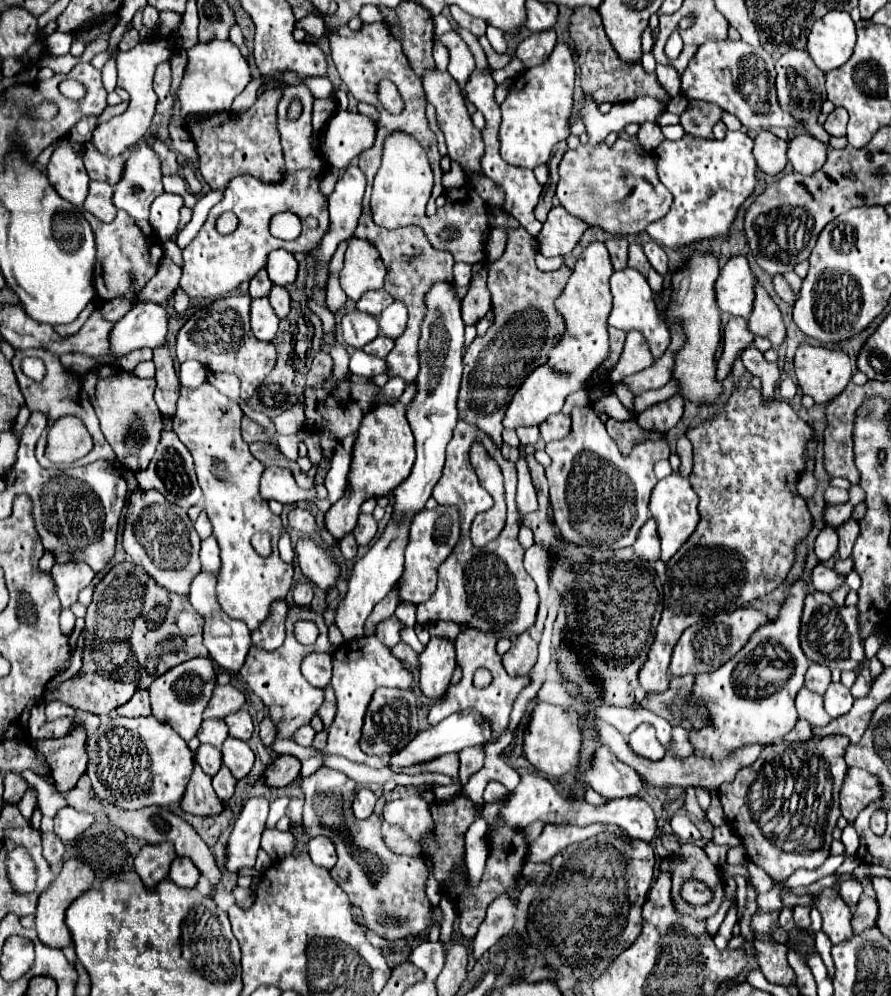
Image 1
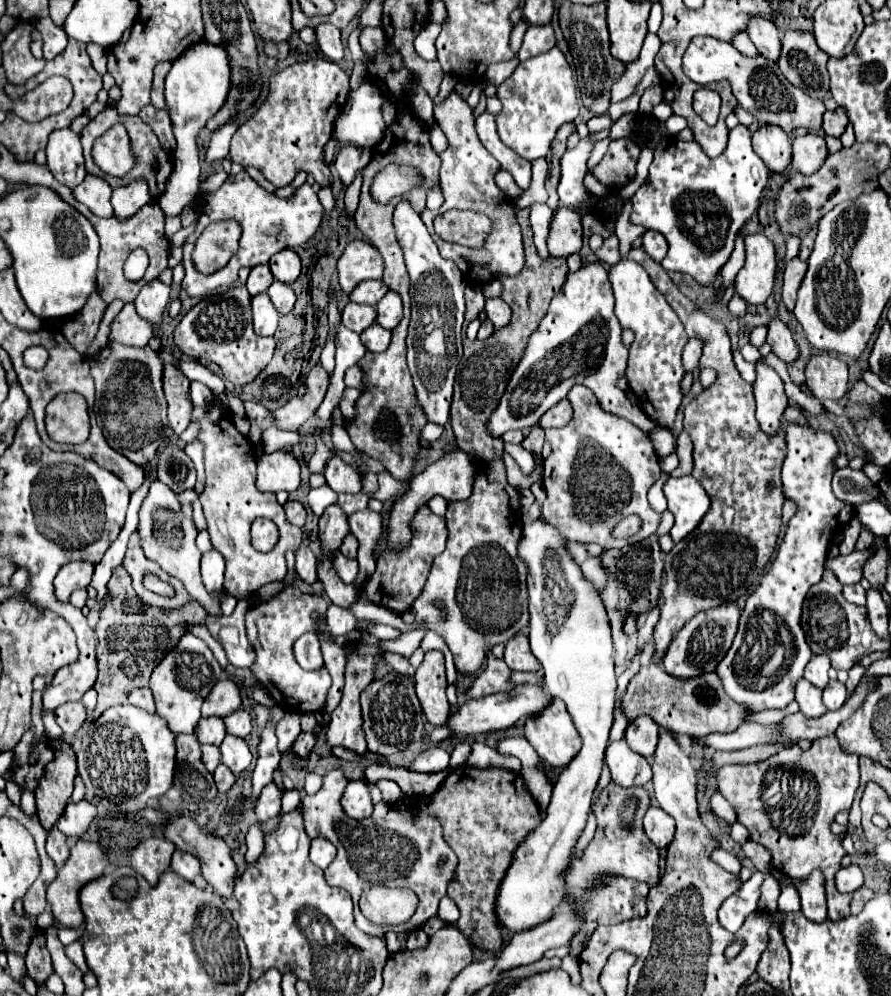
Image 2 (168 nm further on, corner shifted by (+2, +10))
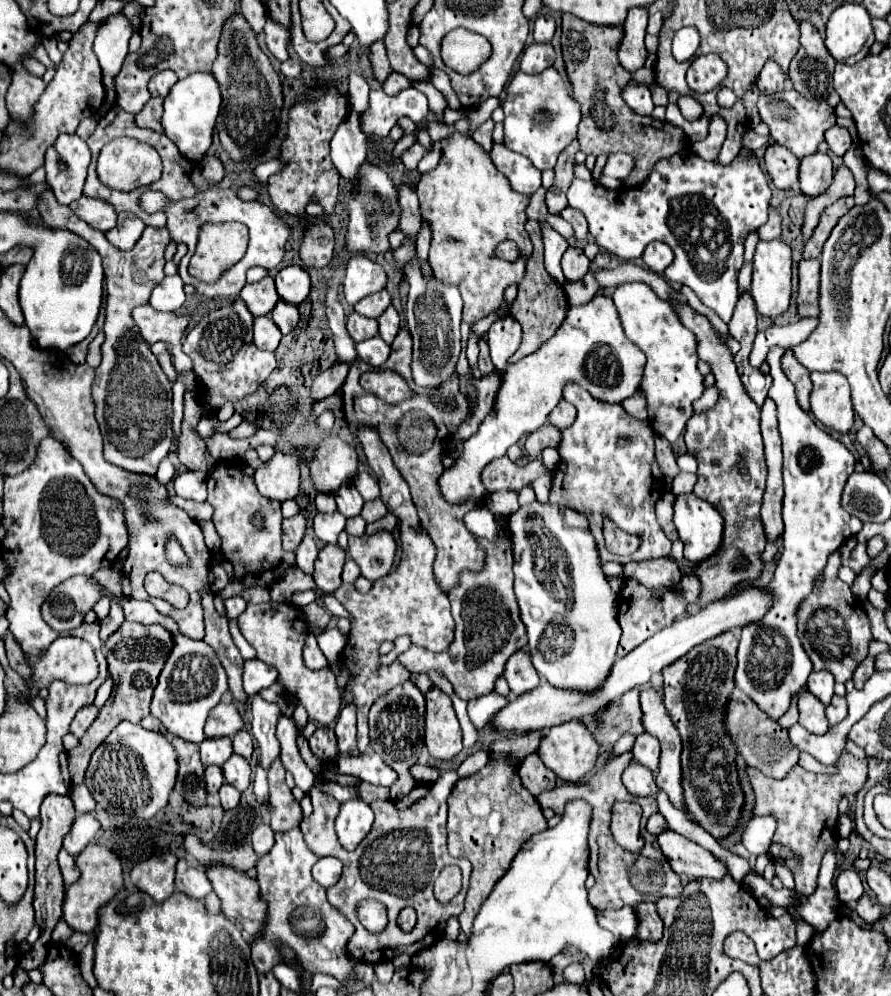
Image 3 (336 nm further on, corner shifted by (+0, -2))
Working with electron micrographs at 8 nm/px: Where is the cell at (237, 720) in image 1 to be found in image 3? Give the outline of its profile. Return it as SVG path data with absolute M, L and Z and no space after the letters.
M239 730L239 732L233 736L233 750L235 750L235 754L251 760L253 740L251 740L251 736L249 736L247 730Z

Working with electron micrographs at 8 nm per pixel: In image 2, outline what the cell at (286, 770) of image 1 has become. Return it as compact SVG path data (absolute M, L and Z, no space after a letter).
M301 732L301 734L297 736L297 740L295 740L293 748L291 748L293 756L297 756L297 758L307 758L307 756L309 756L309 752L313 750L315 742L317 742L317 740L315 740L315 736L313 736L313 734L305 734L305 732Z

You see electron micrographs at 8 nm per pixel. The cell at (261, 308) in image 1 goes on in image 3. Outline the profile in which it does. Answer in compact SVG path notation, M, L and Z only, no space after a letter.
M259 316L255 318L253 324L253 332L255 332L255 344L261 350L277 350L279 340L281 340L281 332L279 328L273 324L273 320L269 320L269 316Z

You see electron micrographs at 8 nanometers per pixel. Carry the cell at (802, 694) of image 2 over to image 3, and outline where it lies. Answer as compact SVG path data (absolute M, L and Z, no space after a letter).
M809 692L799 696L799 724L805 726L813 734L825 734L829 730L829 722L825 718L825 706L819 698Z

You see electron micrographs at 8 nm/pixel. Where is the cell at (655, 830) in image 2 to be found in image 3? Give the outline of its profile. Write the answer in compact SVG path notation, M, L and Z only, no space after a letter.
M671 830L659 834L657 838L667 862L677 874L711 880L723 878L723 864L709 850Z

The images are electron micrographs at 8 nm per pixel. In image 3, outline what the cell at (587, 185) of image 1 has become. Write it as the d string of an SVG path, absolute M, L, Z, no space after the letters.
M611 154L607 158L607 164L603 168L603 174L613 176L617 180L623 180L629 176L629 172L633 170L633 158L627 154Z

